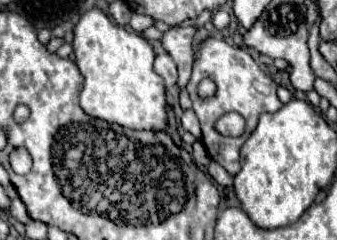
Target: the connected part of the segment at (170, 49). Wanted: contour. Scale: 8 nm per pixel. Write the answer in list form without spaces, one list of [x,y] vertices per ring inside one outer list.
[[[174,26],[168,32],[162,34],[160,42],[162,48],[172,56],[172,60],[178,66],[178,86],[186,88],[186,82],[190,80],[192,74],[192,64],[194,64],[194,48],[192,48],[192,40],[194,40],[196,28],[194,26]]]

